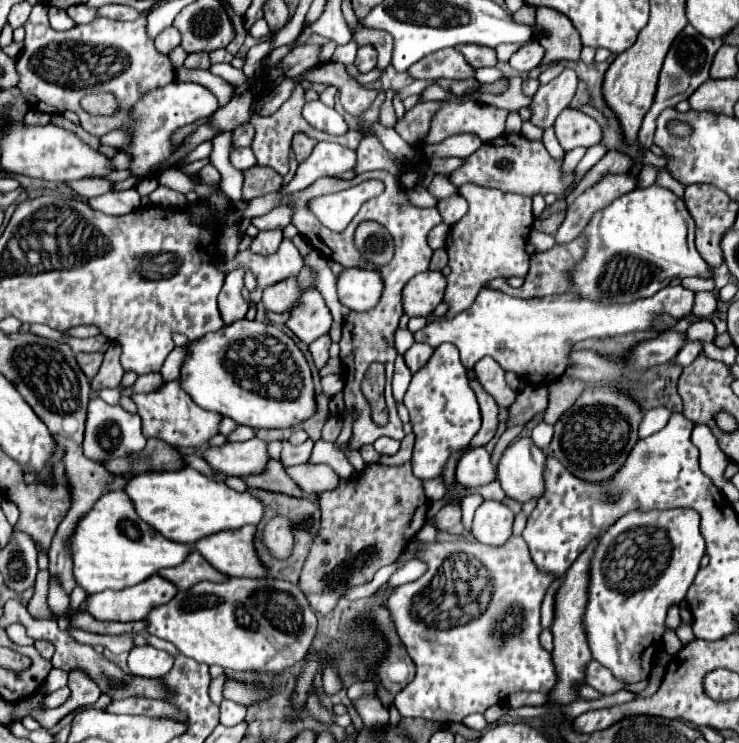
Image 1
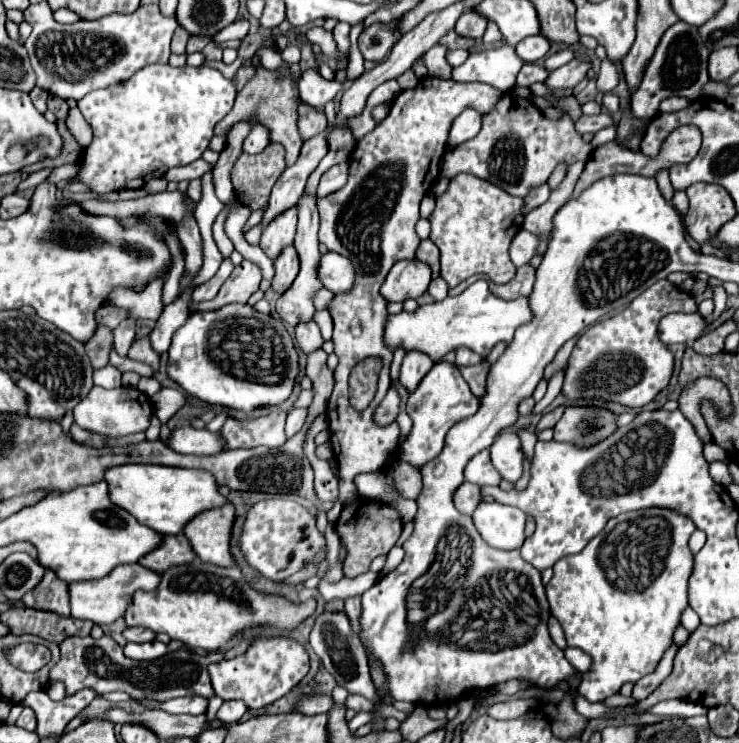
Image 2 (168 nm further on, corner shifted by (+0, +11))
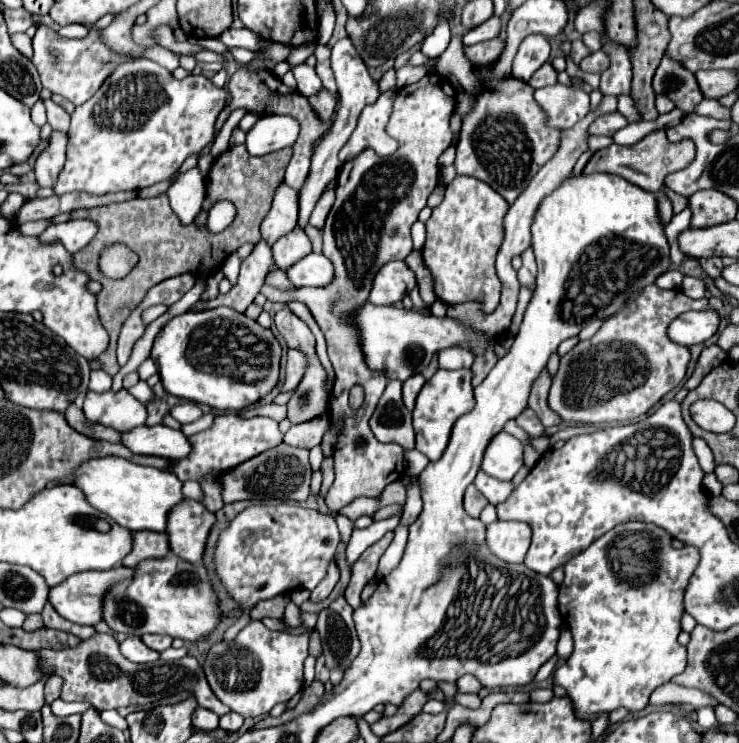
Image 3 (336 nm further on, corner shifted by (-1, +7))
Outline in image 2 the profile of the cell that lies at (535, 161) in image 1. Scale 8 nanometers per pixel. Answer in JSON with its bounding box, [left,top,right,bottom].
[441,92,591,198]

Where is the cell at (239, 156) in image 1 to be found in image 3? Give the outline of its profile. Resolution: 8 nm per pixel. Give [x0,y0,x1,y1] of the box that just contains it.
[246,116,300,156]

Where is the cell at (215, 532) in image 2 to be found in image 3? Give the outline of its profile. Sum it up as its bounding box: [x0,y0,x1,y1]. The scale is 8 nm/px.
[166,498,216,564]

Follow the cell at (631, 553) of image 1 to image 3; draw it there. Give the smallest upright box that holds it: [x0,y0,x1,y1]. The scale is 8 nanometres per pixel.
[554,522,698,724]

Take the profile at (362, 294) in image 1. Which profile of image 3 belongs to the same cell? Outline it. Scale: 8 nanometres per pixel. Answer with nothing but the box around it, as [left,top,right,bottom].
[286,254,334,286]

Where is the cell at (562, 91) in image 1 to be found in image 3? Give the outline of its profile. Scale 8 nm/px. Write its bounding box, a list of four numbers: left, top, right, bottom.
[580,50,610,72]

